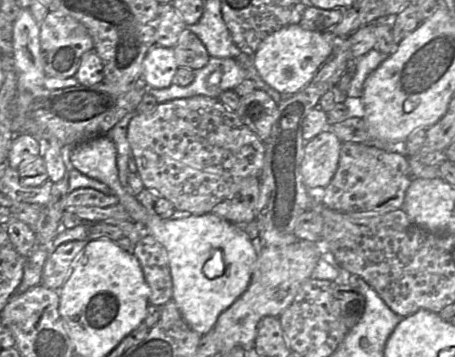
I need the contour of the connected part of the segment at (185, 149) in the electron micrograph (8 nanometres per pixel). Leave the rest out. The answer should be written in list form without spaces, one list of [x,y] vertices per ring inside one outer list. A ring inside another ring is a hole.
[[[196,95],[189,98],[173,99],[167,102],[158,103],[157,106],[146,113],[136,114],[128,125],[127,139],[129,141],[133,158],[137,165],[137,173],[139,174],[145,188],[154,193],[158,193],[168,201],[170,201],[176,210],[186,211],[192,214],[210,213],[212,209],[220,202],[233,197],[239,190],[240,183],[247,177],[260,178],[264,166],[265,146],[257,135],[249,129],[238,117],[237,113],[229,110],[218,98],[211,98],[204,95]]]

